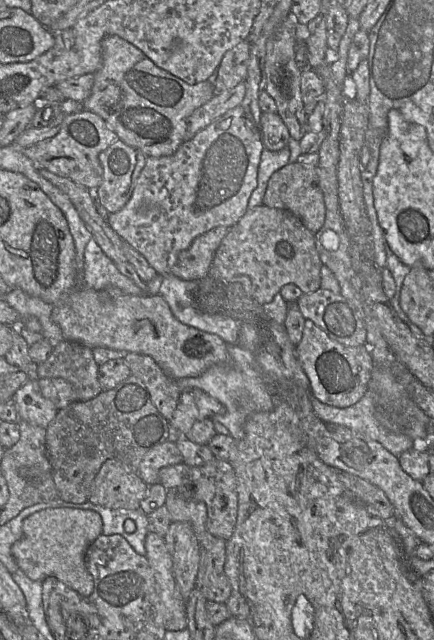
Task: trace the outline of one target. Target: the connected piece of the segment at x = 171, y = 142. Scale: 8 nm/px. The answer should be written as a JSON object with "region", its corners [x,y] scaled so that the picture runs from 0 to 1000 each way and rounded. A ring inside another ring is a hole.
{"region":[[[270,55],[244,56],[233,67],[235,102],[217,114],[217,130],[203,153],[189,159],[194,172],[228,180],[272,217],[325,236],[339,245],[387,244],[426,220],[431,186],[500,145],[479,125],[438,133],[359,103],[327,80]]]}

